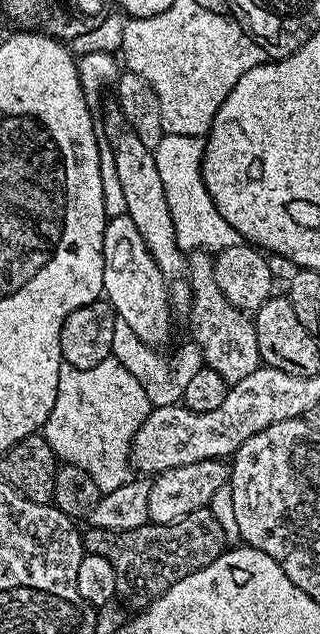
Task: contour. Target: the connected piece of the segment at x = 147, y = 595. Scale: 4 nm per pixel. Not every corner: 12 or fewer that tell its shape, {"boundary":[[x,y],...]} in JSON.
{"boundary":[[209,508],[166,526],[86,529],[144,608],[227,549]]}

